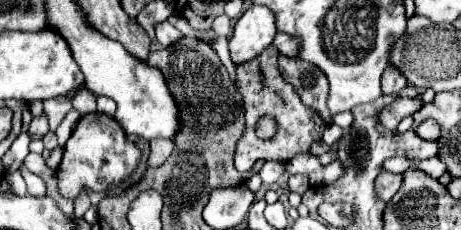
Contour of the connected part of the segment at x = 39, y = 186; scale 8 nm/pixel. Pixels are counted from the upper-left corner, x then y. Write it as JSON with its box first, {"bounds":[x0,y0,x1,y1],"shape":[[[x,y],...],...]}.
{"bounds":[19,166,45,196],"shape":[[[21,166],[19,172],[21,172],[23,180],[27,182],[27,190],[29,190],[31,196],[41,196],[41,194],[45,194],[45,182],[43,182],[37,174],[29,172],[25,166]]]}

